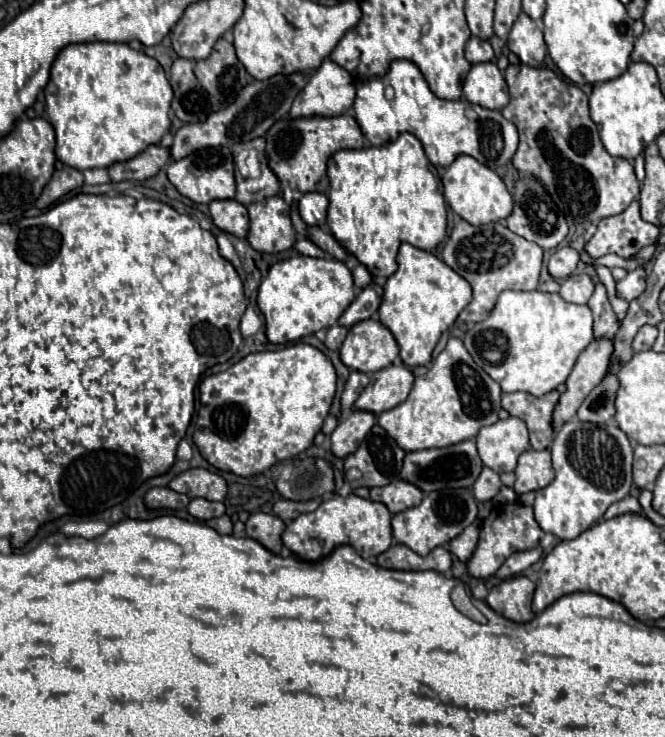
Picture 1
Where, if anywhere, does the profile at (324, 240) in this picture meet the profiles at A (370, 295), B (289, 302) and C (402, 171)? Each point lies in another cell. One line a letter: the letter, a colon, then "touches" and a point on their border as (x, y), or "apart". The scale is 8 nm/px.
A: apart
B: touches (335, 258)
C: touches (340, 243)

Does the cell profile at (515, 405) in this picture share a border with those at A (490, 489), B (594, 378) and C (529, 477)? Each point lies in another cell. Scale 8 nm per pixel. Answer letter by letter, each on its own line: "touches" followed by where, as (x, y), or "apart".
A: apart
B: touches (552, 413)
C: touches (539, 450)

